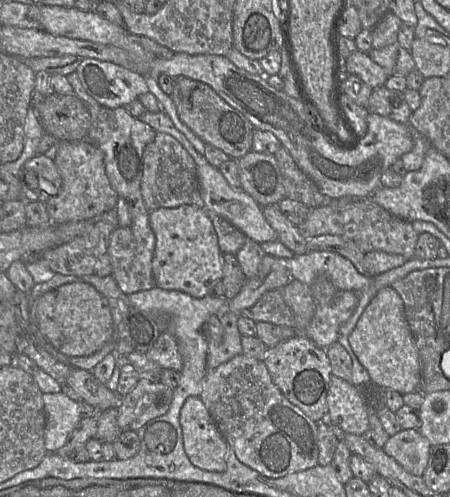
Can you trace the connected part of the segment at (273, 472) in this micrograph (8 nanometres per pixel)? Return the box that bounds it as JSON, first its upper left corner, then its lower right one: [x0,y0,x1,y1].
[199,353,318,478]

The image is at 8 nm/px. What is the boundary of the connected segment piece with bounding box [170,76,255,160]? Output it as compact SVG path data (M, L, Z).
M185 76L174 78L170 95L180 120L204 143L222 150L233 159L240 159L251 151L255 127L239 111L231 107L209 85Z

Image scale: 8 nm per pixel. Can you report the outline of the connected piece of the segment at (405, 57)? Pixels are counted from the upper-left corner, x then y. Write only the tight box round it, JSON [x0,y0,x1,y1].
[368,42,416,77]

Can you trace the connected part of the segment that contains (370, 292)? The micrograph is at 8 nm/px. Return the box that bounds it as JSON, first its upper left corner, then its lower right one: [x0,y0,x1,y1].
[260,240,378,387]

